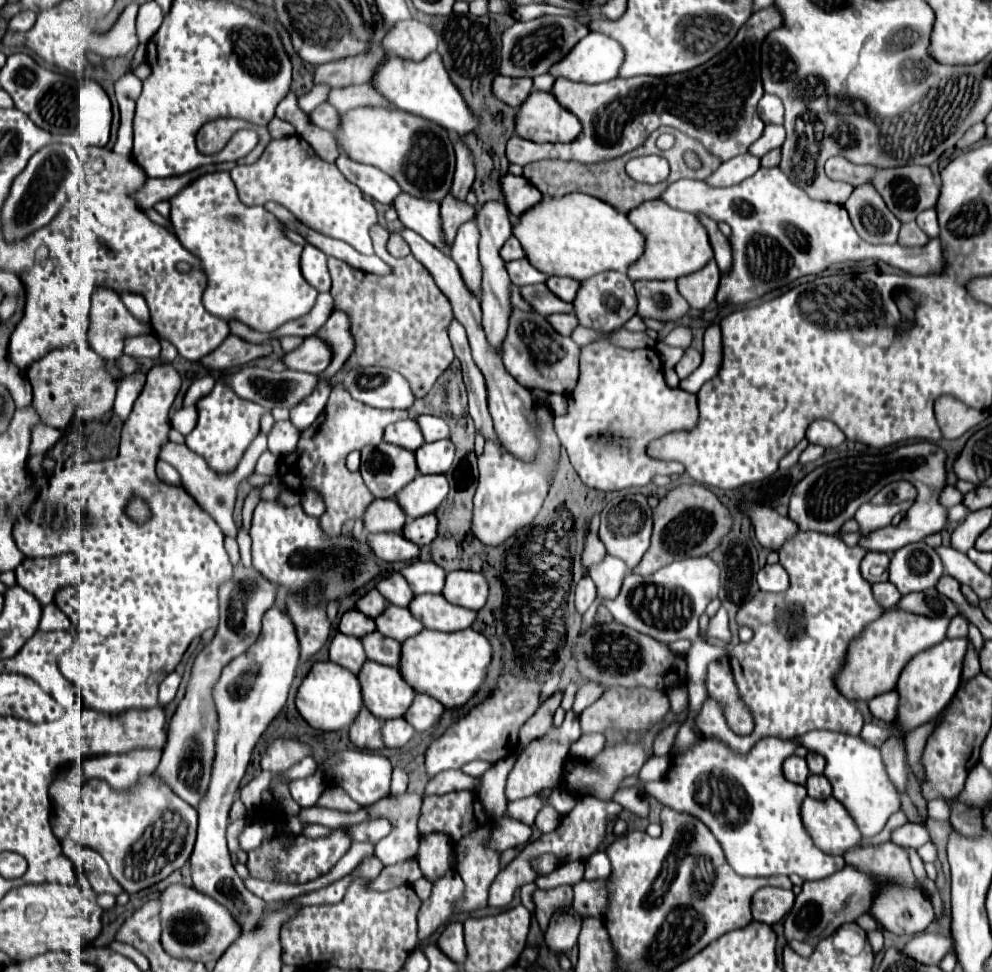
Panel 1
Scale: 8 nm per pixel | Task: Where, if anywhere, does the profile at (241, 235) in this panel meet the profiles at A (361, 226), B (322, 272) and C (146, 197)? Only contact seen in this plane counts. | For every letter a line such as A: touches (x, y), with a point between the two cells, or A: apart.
A: touches (238, 195)
B: touches (302, 273)
C: touches (195, 178)

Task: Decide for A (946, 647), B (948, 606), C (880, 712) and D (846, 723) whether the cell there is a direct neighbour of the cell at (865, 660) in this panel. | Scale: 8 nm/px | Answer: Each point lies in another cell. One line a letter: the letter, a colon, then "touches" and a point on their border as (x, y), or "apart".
A: touches (914, 657)
B: touches (922, 614)
C: touches (880, 694)
D: touches (845, 658)

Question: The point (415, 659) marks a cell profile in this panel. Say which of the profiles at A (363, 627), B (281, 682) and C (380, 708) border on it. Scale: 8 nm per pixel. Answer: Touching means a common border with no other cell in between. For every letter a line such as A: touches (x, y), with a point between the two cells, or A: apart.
A: apart
B: apart
C: touches (406, 681)

